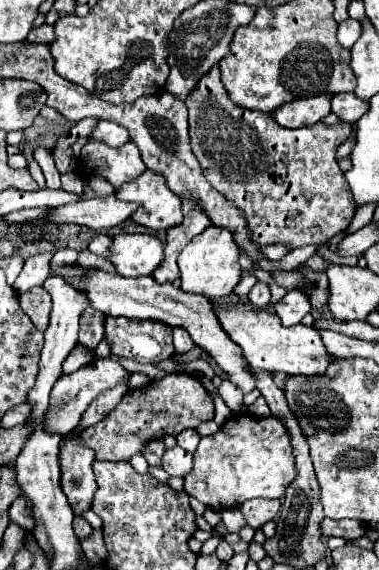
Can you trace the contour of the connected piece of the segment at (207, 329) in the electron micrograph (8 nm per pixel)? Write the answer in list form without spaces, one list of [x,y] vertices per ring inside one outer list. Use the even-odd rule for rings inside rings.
[[[78,264],[72,266],[60,266],[54,276],[64,278],[70,282],[76,290],[88,296],[90,306],[104,312],[106,316],[124,316],[132,320],[156,320],[164,322],[172,328],[184,328],[196,346],[200,346],[228,376],[228,380],[240,388],[244,394],[252,392],[256,388],[256,378],[248,368],[248,362],[242,354],[242,350],[230,342],[228,334],[222,330],[220,322],[216,320],[216,314],[212,310],[212,304],[208,298],[202,298],[200,294],[186,294],[180,288],[174,288],[172,284],[158,284],[152,276],[148,278],[126,278],[120,274],[110,274],[104,270],[88,270]]]

